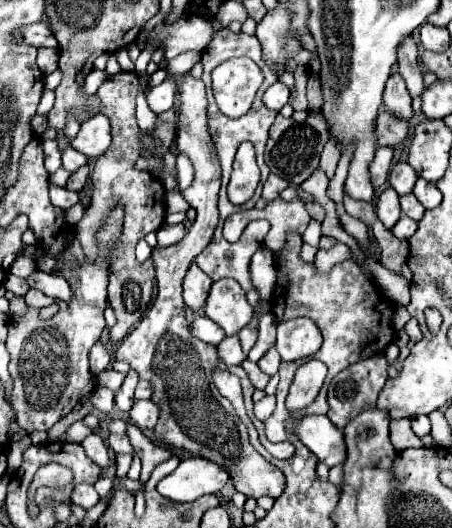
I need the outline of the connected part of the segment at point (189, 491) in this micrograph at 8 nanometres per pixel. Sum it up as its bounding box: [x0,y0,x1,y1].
[157,456,229,502]

